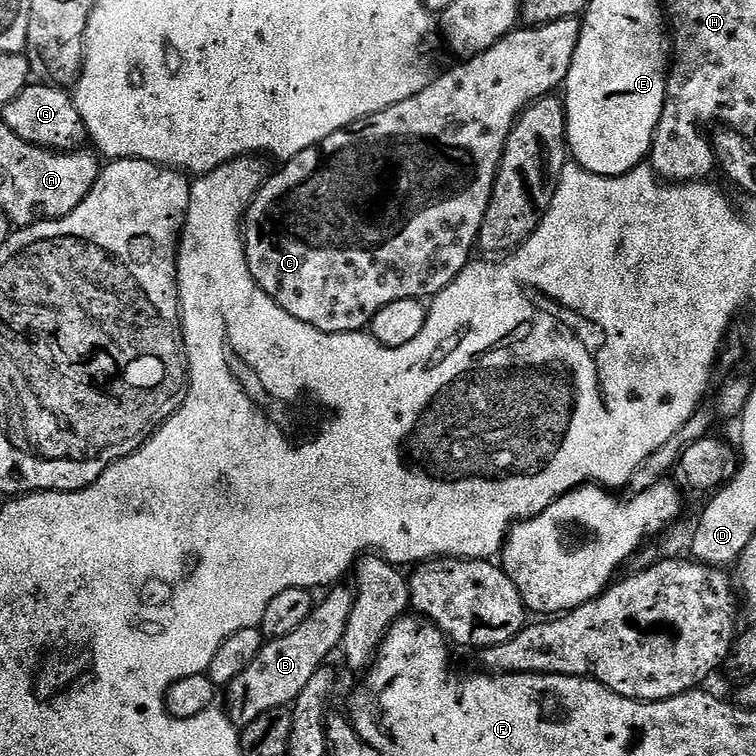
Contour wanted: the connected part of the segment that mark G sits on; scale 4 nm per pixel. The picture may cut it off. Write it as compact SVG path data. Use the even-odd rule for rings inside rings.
M51 82L29 83L12 102L2 106L2 118L22 142L30 142L39 148L50 148L54 152L70 152L88 140L88 131L78 114L78 106L71 91Z

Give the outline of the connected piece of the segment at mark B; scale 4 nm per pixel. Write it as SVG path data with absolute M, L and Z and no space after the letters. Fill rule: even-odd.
M344 586L333 587L325 600L315 601L311 614L306 618L306 622L302 622L302 626L298 626L298 630L276 640L268 640L254 660L227 685L226 716L231 723L243 726L254 722L254 718L258 718L258 714L266 710L291 705L292 701L298 698L298 694L302 694L302 689L305 688L306 682L310 682L310 677L327 661L324 659L335 648L337 651L343 645L354 592L351 587L340 587Z

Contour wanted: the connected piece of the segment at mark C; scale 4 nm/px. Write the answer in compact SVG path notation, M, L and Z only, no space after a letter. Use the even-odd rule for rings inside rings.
M571 18L513 30L507 36L503 36L494 46L490 46L490 50L469 55L465 59L468 60L465 64L460 64L457 68L442 73L441 76L439 73L422 91L330 134L322 142L302 150L302 154L287 161L281 167L284 168L281 172L273 171L256 191L247 212L242 217L244 257L253 282L267 296L274 298L276 305L282 310L286 310L286 314L290 314L294 318L298 318L298 322L306 322L326 334L359 332L367 329L372 323L374 314L378 314L378 310L382 310L382 306L390 306L390 302L420 300L437 296L473 259L472 248L474 252L478 244L482 218L486 214L486 206L490 202L492 183L496 180L496 171L500 165L500 158L504 153L506 138L512 129L512 124L529 104L540 100L543 96L555 93L563 85L570 70L570 62L574 58L574 50L580 41L580 25L579 19Z

